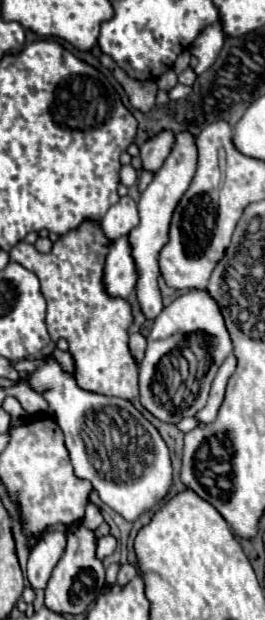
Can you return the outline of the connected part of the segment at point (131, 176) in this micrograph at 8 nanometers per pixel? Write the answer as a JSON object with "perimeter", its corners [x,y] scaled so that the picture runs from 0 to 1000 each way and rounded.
{"perimeter":[[[464,266],[457,269],[457,295],[472,302],[494,302],[517,295],[517,276],[502,273],[502,266]]]}

